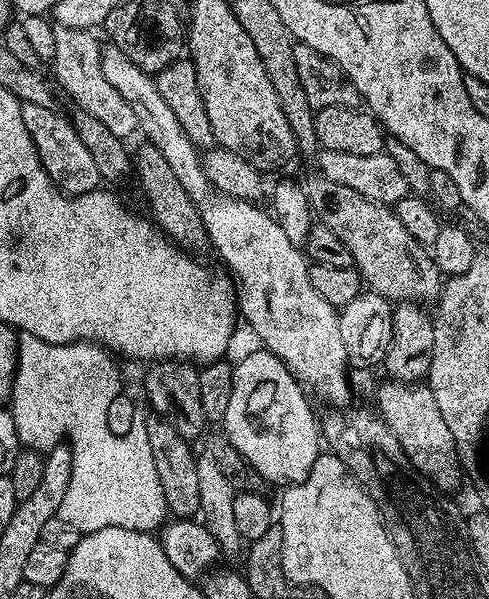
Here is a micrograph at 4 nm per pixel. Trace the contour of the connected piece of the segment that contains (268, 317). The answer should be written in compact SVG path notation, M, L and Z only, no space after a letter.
M112 44L102 49L101 67L103 76L111 80L119 96L131 104L140 133L162 150L175 179L183 184L183 192L196 204L212 249L217 249L218 256L229 265L228 273L239 287L240 317L249 321L261 341L258 343L270 350L306 391L317 393L323 401L330 402L330 407L344 407L349 398L349 378L345 373L351 370L351 363L340 332L340 313L338 307L327 304L327 300L315 292L309 275L311 262L302 247L287 238L281 223L268 209L260 210L260 205L229 198L214 189L201 167L198 147L193 145L187 132L183 132L179 120L175 120L175 112L171 112L167 100L159 96L157 83L150 75L131 64Z

